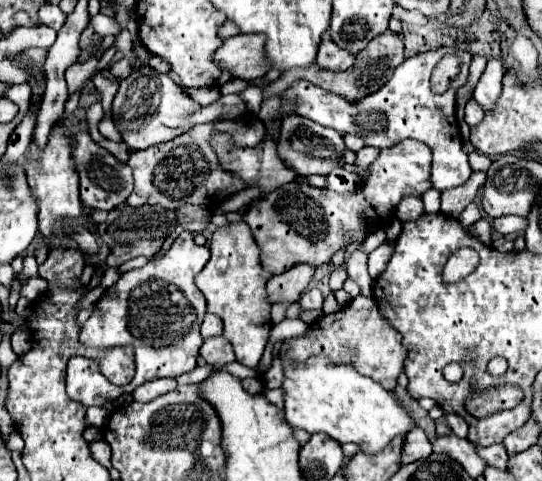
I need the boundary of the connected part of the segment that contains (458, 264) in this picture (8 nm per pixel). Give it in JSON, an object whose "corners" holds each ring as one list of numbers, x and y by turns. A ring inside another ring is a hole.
{"corners":[[469,247,460,248,449,257,444,266,443,281,446,283,460,281,466,275,470,275,476,265,478,265,478,253]]}

